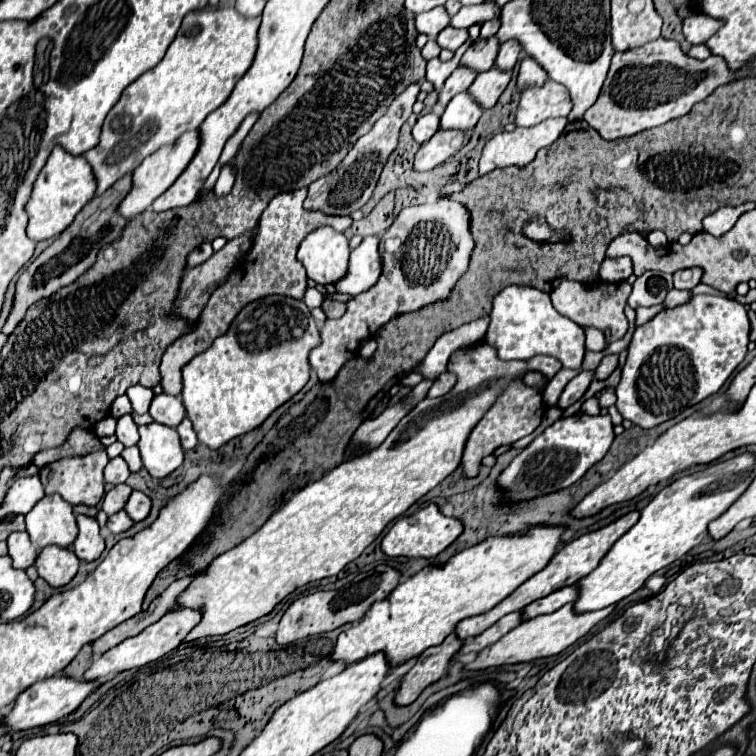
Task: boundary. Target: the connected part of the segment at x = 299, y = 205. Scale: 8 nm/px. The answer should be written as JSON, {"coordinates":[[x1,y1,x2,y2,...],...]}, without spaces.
{"coordinates":[[295,189,289,193,279,193,271,199,271,205,263,211,263,215,259,219,259,227,257,227,259,233,253,241,251,251,241,259,241,265,229,275,225,285,221,285,211,295,207,307,203,309,203,315,199,317,199,325,195,327,195,331,177,339,175,343,171,343,167,347,163,361,161,361,161,387,167,395,181,395,181,391,183,391,181,367,185,363,189,363,195,355,203,353,213,343,213,339,223,335,229,329,231,319,235,319,237,313,245,305,249,305,261,297,267,297,267,295,285,295,285,297,293,297,293,299,303,299,303,295,307,291,307,275,303,271,303,265,295,257,299,243,311,231,315,231,323,225,331,225,335,231,343,233,353,223,351,217,331,217,325,213,305,211,303,209,305,197,307,197,307,189]]}

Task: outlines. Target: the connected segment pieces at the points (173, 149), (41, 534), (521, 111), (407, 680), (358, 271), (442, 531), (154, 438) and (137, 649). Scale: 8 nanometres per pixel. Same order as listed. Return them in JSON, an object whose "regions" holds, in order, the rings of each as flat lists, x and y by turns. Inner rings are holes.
{"regions":[[[199,129,187,131,187,133,183,133,175,143,171,143,171,145,167,145,167,147,161,147,161,149,157,149,153,155,145,157,145,161,133,171,133,189,131,189,131,193,123,199,123,203,121,203,121,207,119,207,119,213,121,213,125,219,133,219,135,215,139,215,139,213,143,213,147,207,151,207,151,203,153,203,159,195,163,195,163,193,175,183,175,179,187,169,187,165,191,163,191,159,195,157,195,153,197,153,197,149,199,149,199,143,201,143,201,139,199,139]],[[45,495,27,515,27,533,37,551,47,545,71,547,77,539,73,507,61,495]],[[547,79,541,87,527,87,523,91,513,123,517,127,533,127,549,117,567,117,571,107,569,91]],[[451,633,449,637,445,637,445,641,441,645,435,645,435,647,429,647,427,651,423,651,417,657,417,663,401,679,393,703,395,705,413,703,427,685,435,683,437,679,441,679,447,673,447,669,451,667,451,655,455,655,455,651,459,651,459,647,461,647,461,641,457,639,457,635]],[[365,237,363,243,351,251,347,279,341,279,337,287,339,293,359,295,373,287,381,275,381,255,379,255,379,237]],[[427,505,425,509,409,515,409,517,401,517,393,523,393,527,389,529,389,533,383,537,381,541,381,549,387,557,435,557,439,555,443,549,447,549,459,535,461,535,463,527,455,517,445,517,437,505]],[[151,423,139,427,139,435,139,451,151,477,167,477,183,463,183,447,175,429]],[[183,609,183,611,167,613,167,615,163,615,163,619,159,619,157,623,147,627,145,631,141,631,135,639,125,639,123,643,119,643,111,651,103,653,99,659,93,659,93,665,79,679,81,681,105,681,121,671,127,671,133,667,143,667,143,665,167,655,171,649,175,649,181,643,183,635,187,635,187,631,191,631,191,627,195,627,197,621,199,621,199,611]]]}

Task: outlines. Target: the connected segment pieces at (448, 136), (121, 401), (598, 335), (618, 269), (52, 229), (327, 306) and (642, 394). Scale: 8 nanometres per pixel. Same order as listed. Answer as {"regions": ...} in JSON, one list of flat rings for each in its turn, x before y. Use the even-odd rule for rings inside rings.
{"regions":[[[437,131,427,143,421,145,419,153,415,155,415,171,429,171,441,163,445,163,451,155,455,155,469,139,469,131]],[[121,395,121,397,115,399,115,403,111,405,111,415,113,415,115,419,119,419,119,417,131,413,131,411,133,411,133,407,131,407,131,401,129,401,127,395]],[[587,327,584,328,585,332,585,348,587,351,600,352,607,348,605,335,597,328]],[[605,257,605,261,601,263,601,269,599,269,599,277,605,283,621,283,631,273,633,273,631,257,617,257,617,259]],[[55,147,47,165,37,177,33,195,27,203,27,215,29,215,27,235,33,241,45,241,63,233,73,223,75,215,83,209,83,205,93,199,93,195,95,195,95,175,85,157,67,155,61,147]],[[325,299,325,303,321,305,321,309,327,313,327,317,335,319,341,317,347,311,347,305,343,301,335,301,335,299]],[[695,295,685,305,679,305,675,309,663,309,649,323,637,327,633,333,629,355,623,365,623,375,619,385,615,387,617,411,621,413,623,419,643,429,651,429,663,421,673,419,687,407,697,405,699,401,717,393,723,387,729,375,745,359,747,343,749,343,747,311,735,299,727,299,723,295]]]}

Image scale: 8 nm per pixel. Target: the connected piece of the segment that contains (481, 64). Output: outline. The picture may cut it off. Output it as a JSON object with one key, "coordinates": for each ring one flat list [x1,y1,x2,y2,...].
{"coordinates":[[489,37,489,39,477,39,463,55,461,65,463,67,475,67,479,73,487,71,495,65,499,53,499,39]]}

